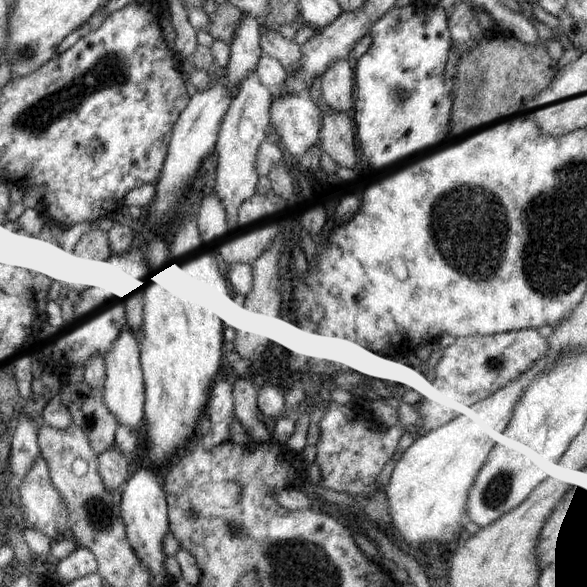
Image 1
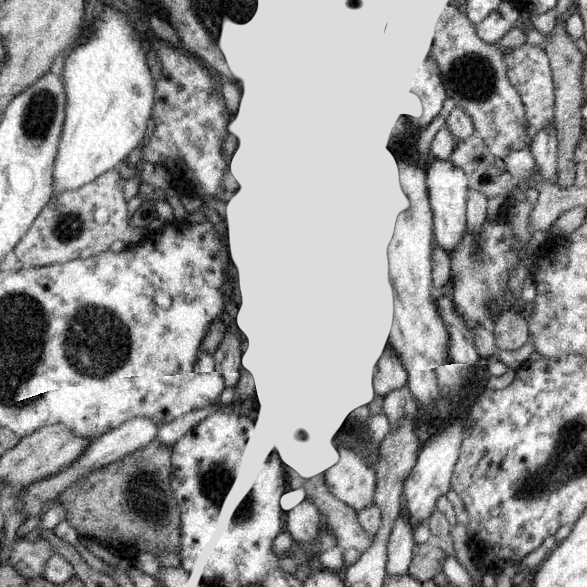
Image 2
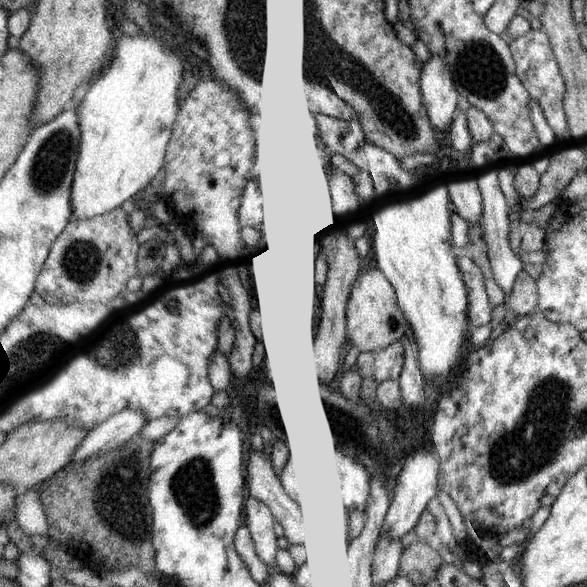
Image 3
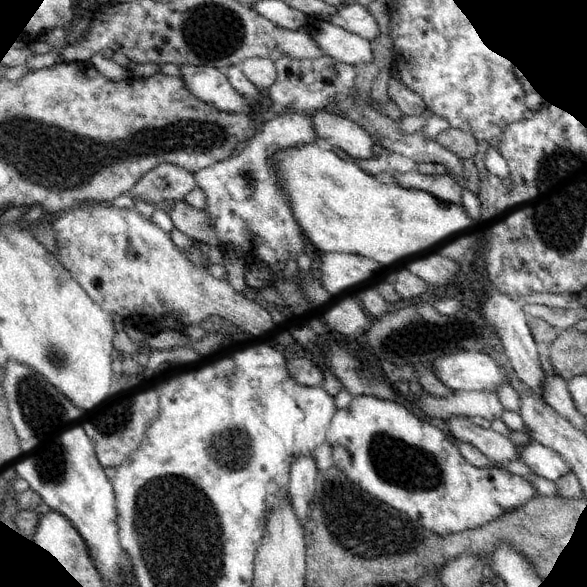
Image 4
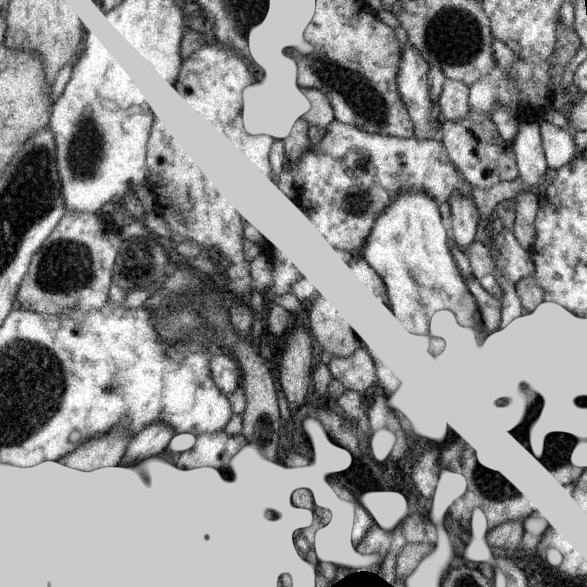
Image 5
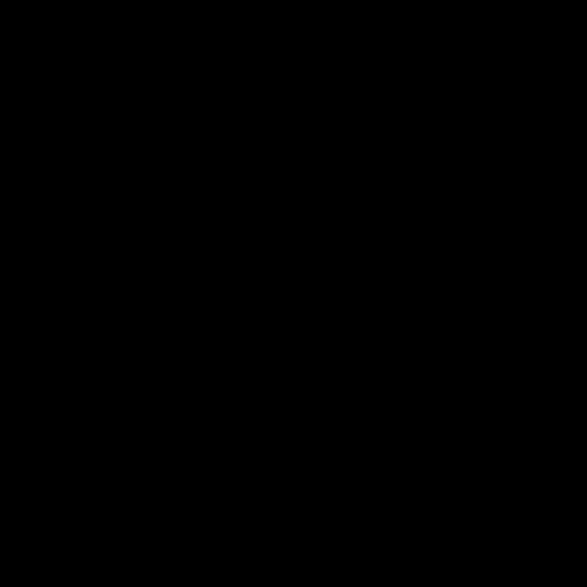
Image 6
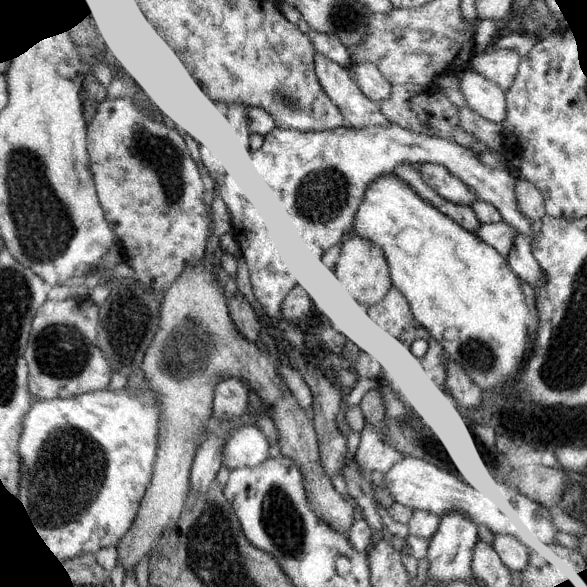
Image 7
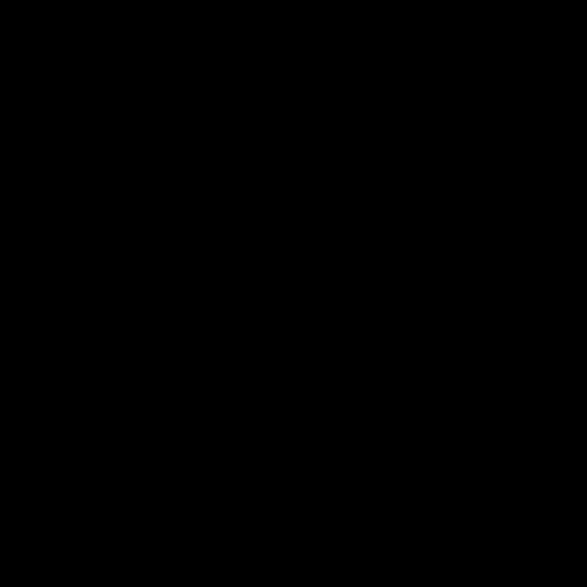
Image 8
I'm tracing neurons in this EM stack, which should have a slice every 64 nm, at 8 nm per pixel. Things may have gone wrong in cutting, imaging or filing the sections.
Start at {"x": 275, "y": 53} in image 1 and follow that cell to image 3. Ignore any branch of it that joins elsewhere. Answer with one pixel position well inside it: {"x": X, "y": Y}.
{"x": 263, "y": 485}

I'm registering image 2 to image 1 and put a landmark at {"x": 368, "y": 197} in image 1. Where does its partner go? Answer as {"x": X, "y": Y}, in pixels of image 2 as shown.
{"x": 191, "y": 356}

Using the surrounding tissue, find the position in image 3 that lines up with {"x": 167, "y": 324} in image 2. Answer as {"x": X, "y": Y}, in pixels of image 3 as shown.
{"x": 178, "y": 327}

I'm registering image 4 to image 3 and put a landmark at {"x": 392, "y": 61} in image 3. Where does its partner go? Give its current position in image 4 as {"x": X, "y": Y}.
{"x": 151, "y": 102}

